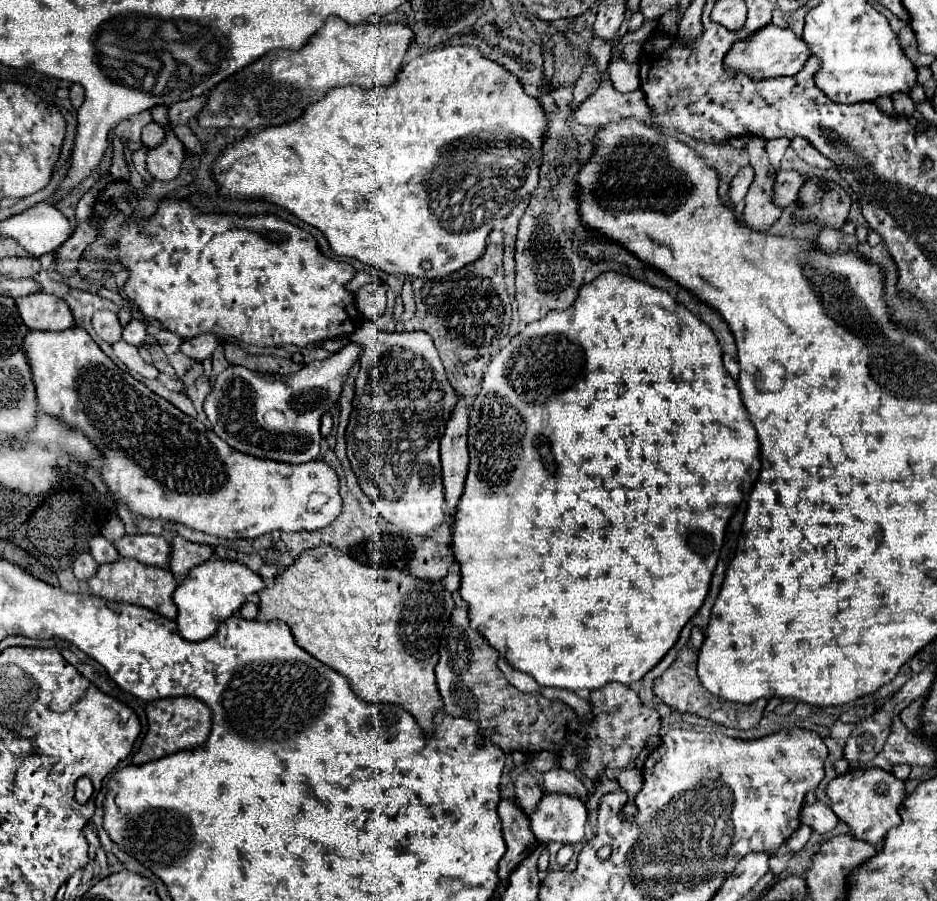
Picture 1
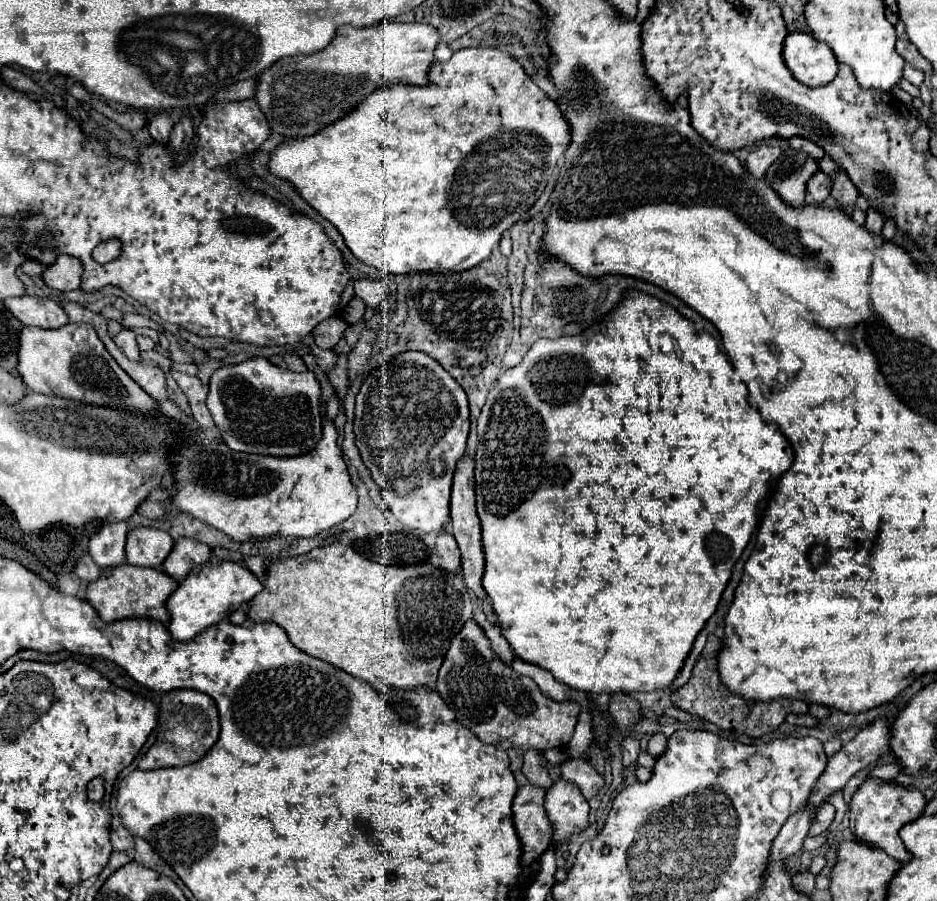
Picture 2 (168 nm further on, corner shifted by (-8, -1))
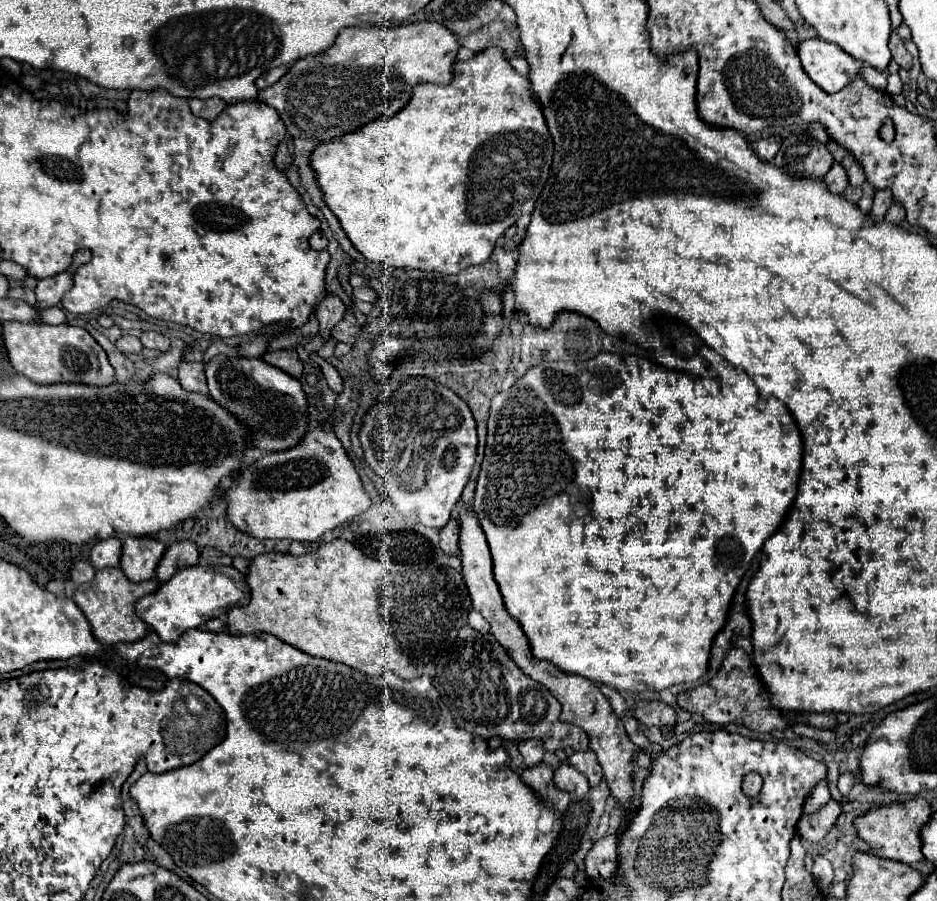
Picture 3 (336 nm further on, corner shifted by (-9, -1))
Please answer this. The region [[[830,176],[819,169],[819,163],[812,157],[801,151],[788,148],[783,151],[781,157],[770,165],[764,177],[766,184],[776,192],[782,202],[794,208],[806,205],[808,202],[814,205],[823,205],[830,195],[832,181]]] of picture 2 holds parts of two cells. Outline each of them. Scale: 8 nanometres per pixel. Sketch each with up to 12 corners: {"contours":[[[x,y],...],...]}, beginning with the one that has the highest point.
{"contours":[[[788,148],[770,165],[766,184],[794,208],[808,203],[806,183],[819,163]],[[822,170],[806,183],[806,200],[823,205],[831,192],[831,177]]]}

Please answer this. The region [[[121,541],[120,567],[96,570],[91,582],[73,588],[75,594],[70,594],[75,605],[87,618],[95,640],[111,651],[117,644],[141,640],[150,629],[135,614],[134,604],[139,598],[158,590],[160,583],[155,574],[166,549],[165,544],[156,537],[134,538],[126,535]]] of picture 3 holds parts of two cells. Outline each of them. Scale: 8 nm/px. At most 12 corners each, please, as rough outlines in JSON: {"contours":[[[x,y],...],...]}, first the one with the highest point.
{"contours":[[[156,537],[121,541],[120,567],[138,583],[152,580],[165,552]],[[121,567],[96,570],[70,595],[95,640],[113,651],[150,626],[135,614],[156,577],[132,582]]]}

